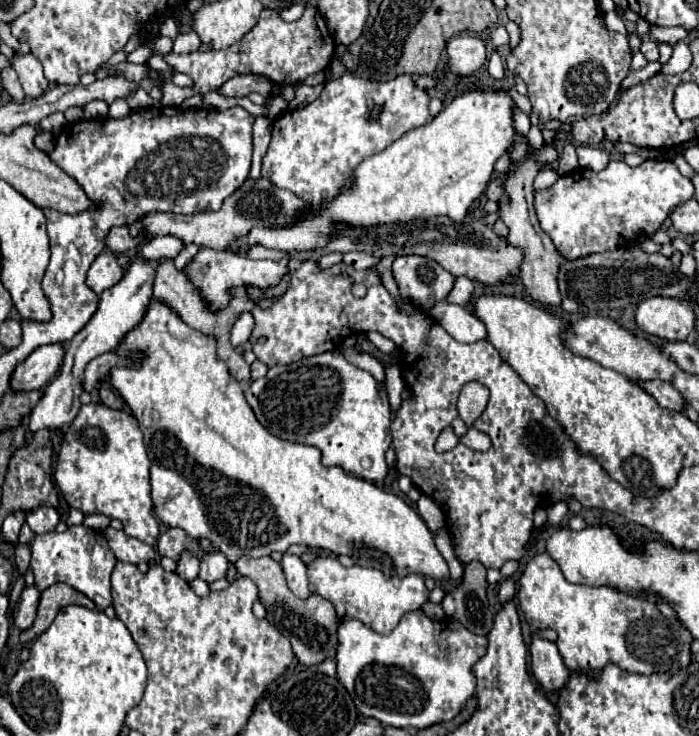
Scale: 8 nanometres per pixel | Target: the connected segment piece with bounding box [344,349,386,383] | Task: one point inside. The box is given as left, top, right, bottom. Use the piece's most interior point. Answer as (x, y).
(361, 360)

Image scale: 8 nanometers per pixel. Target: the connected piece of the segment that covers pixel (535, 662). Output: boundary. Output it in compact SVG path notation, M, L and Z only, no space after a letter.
M534 633L528 649L530 649L532 673L536 681L544 687L544 691L550 693L550 691L558 691L560 687L564 687L570 671L566 669L558 653L558 647L552 641L542 639L538 633Z

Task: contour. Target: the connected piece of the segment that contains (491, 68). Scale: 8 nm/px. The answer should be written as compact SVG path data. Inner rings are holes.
M493 51L488 60L488 72L496 80L501 80L505 75L504 65L496 51Z

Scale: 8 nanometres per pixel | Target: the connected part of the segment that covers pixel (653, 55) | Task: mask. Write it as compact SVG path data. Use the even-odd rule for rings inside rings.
M644 39L640 51L644 53L644 57L646 57L648 61L658 61L658 57L660 57L660 53L658 53L658 43L656 43L656 41L650 41L650 39Z

